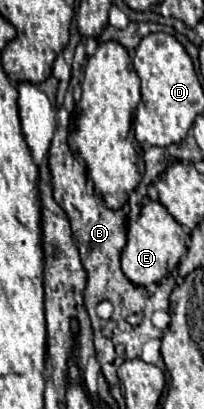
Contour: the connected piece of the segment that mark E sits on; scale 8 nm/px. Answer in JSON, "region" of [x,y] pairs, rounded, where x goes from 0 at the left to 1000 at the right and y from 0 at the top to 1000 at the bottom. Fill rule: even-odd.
{"region":[[[730,489],[691,504],[691,523],[681,523],[672,543],[632,548],[623,597],[593,616],[593,655],[652,694],[730,699],[730,694],[809,680],[868,650],[868,641],[907,621],[907,611],[917,606],[907,606],[897,553],[868,548],[868,538],[848,538],[848,528],[828,528],[819,509],[789,494]]]}

